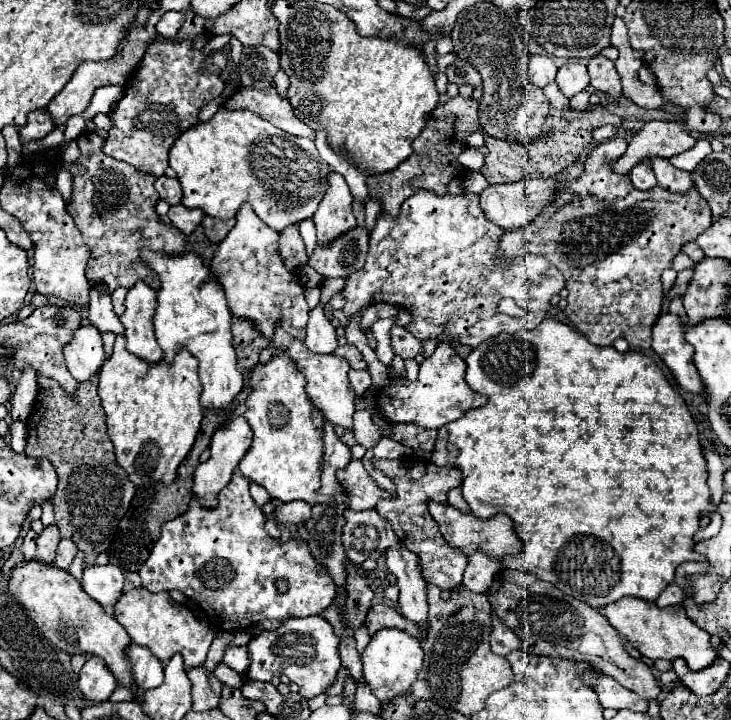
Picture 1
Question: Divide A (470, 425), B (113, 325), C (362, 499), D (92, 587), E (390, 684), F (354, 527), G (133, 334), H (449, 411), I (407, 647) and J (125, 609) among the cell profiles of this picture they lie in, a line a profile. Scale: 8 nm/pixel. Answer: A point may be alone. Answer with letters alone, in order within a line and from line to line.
A
B
C
D
E I
F
G
H
J

